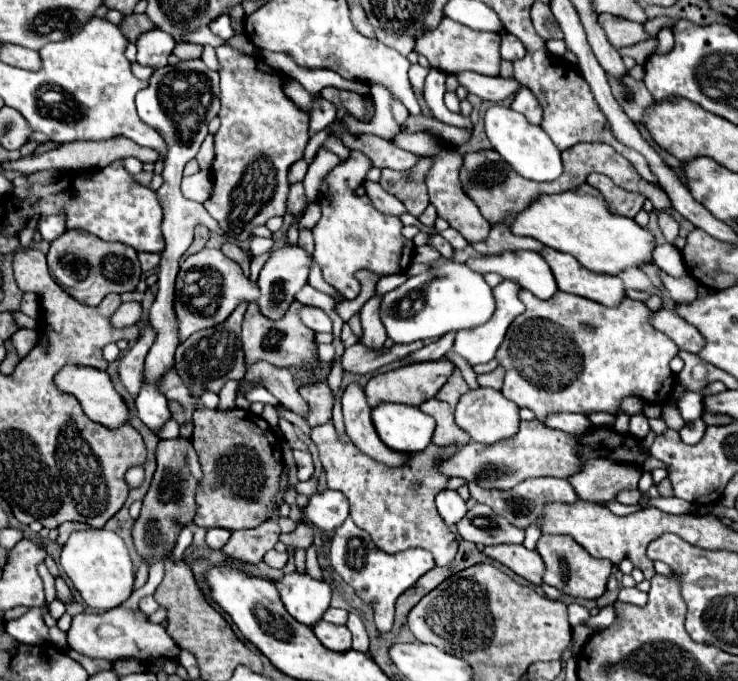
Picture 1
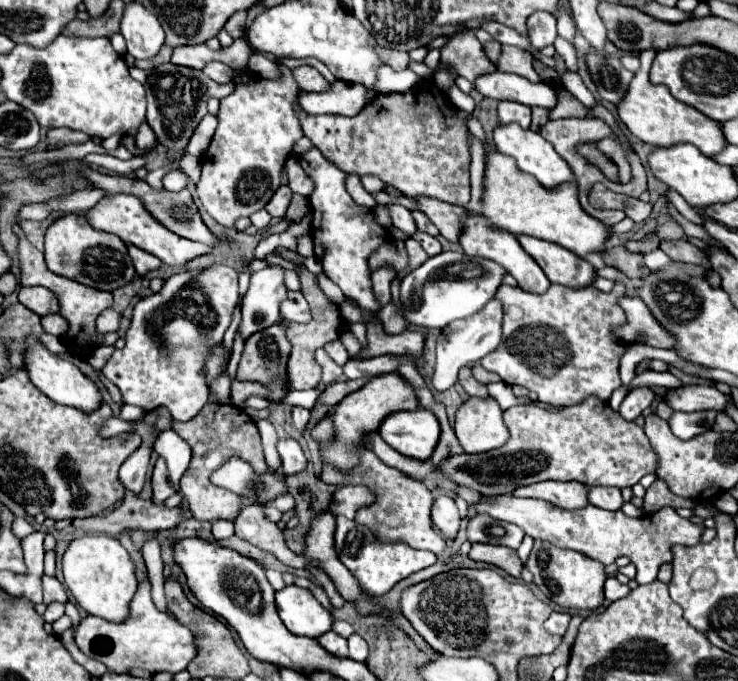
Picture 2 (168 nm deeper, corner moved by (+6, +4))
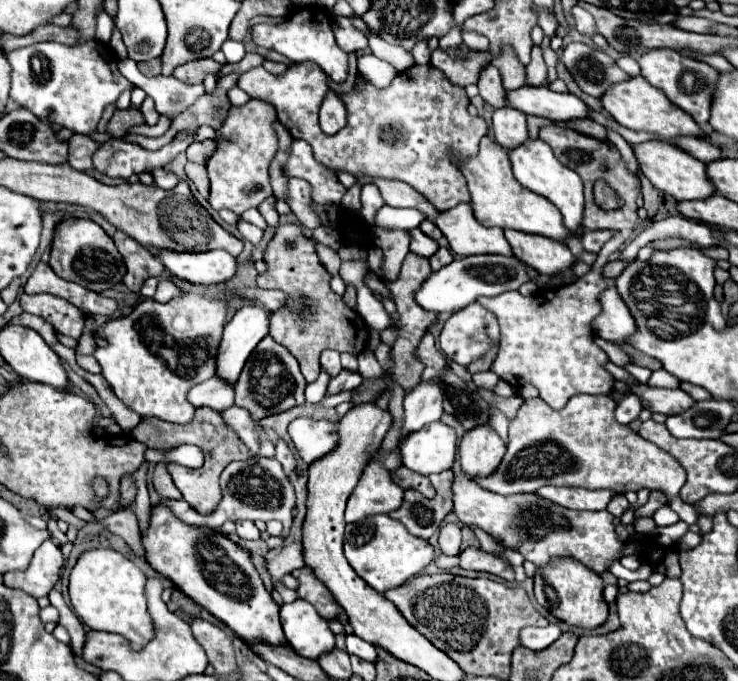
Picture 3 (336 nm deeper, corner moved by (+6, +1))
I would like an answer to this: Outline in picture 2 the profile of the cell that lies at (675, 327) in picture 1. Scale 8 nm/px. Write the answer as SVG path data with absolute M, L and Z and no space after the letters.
M622 296L618 300L620 308L626 314L626 322L618 328L614 328L614 334L618 340L624 340L628 344L632 342L644 342L654 348L670 348L674 346L674 336L668 334L650 314L646 304L638 296Z

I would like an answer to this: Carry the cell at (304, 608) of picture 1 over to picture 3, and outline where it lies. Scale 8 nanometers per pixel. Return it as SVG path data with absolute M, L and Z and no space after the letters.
M302 599L284 603L280 607L280 621L288 645L308 659L318 659L322 653L334 649L334 633L324 617Z

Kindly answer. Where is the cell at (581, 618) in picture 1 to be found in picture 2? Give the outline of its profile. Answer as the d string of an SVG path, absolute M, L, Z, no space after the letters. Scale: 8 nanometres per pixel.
M554 612L548 622L544 622L546 626L546 632L550 634L556 634L556 636L564 636L566 628L568 628L568 622L570 622L570 614L564 614L564 612Z

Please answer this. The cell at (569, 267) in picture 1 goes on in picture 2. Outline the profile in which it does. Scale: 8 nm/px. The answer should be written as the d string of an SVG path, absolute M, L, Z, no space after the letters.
M524 234L518 236L518 242L538 262L552 284L584 288L592 282L592 278L596 278L594 268L584 258L558 244Z

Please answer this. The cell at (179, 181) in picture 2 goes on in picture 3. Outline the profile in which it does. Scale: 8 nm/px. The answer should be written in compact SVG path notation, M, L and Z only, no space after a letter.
M156 169L156 171L152 171L152 177L154 177L154 183L156 183L160 189L164 189L164 191L174 189L174 185L178 185L178 181L180 181L174 173L170 173L170 171L166 171L166 169Z

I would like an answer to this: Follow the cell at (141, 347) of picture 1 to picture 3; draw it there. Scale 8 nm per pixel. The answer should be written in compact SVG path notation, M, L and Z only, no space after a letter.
M182 291L168 303L158 303L154 299L140 301L130 315L114 319L106 325L104 335L108 347L98 347L94 357L102 367L102 377L110 383L116 397L130 409L134 409L140 417L154 415L158 419L168 419L172 423L190 423L194 419L196 407L190 405L188 391L210 379L216 373L216 353L222 341L222 329L226 323L228 299L222 297L206 297L192 291Z

